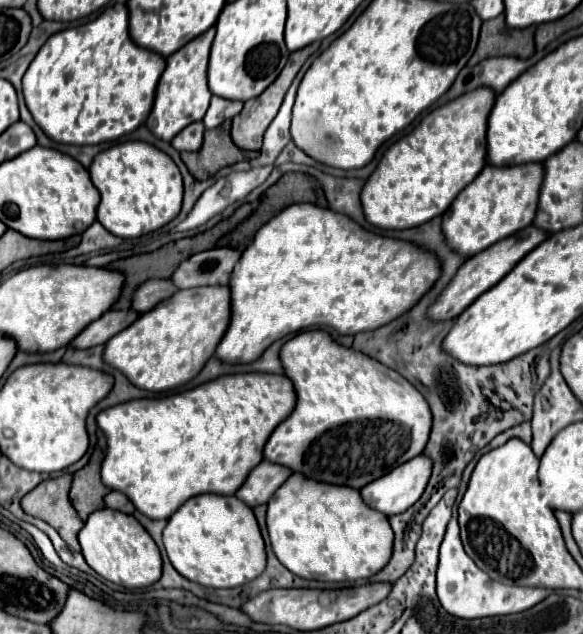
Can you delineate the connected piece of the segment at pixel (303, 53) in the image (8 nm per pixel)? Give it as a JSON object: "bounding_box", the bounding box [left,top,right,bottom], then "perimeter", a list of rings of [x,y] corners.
{"bounding_box":[231,43,319,151],"perimeter":[[[313,43],[309,47],[303,47],[295,53],[291,53],[289,61],[287,61],[287,67],[283,67],[283,71],[279,73],[279,79],[275,79],[275,83],[271,83],[271,87],[267,87],[267,91],[263,91],[263,95],[251,99],[245,103],[243,111],[233,119],[233,125],[231,125],[231,137],[233,137],[233,143],[239,147],[239,149],[247,149],[247,151],[259,151],[261,149],[261,141],[263,141],[263,133],[267,131],[267,127],[271,125],[271,121],[275,119],[281,103],[283,103],[283,97],[291,85],[291,81],[295,79],[295,75],[299,73],[299,69],[303,67],[303,63],[319,49],[319,43]]]}

